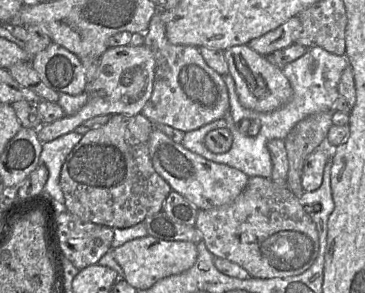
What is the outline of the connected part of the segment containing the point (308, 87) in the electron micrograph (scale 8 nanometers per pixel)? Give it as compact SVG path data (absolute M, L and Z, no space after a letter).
M312 47L300 58L286 64L282 67L283 74L289 80L293 95L292 98L279 110L279 114L285 114L284 118L291 117L294 119L294 126L302 119L319 112L334 110L334 103L340 96L338 92L338 84L343 70L349 65L346 55L336 55L324 50L321 47Z

